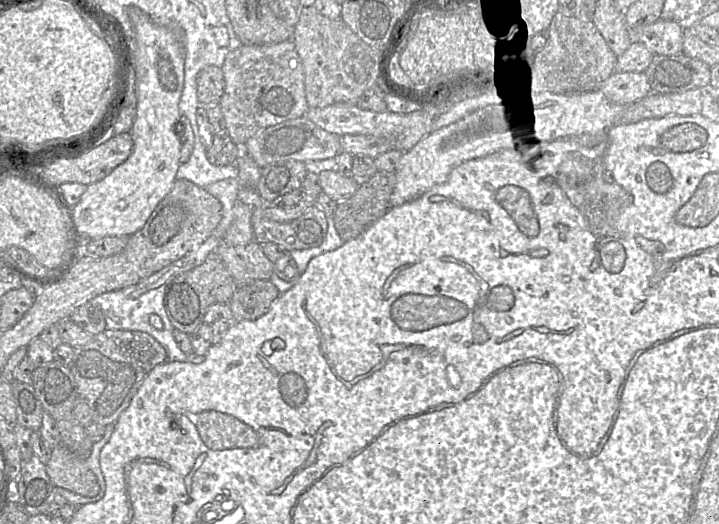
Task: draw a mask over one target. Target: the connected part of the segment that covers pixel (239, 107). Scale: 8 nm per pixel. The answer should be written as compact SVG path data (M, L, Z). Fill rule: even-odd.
M292 39L274 44L241 45L226 55L221 69L225 87L219 106L227 134L239 146L260 130L305 116L309 109L303 65Z

